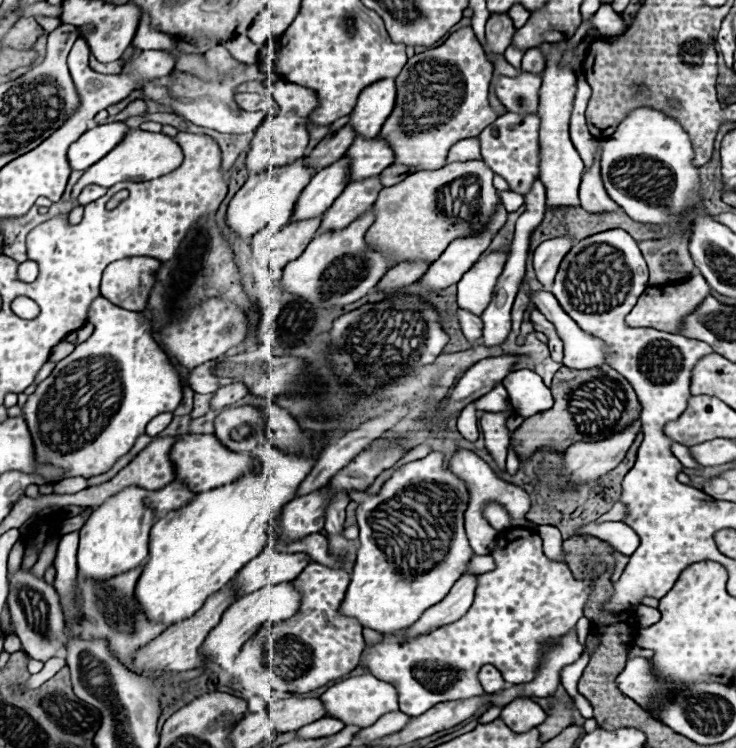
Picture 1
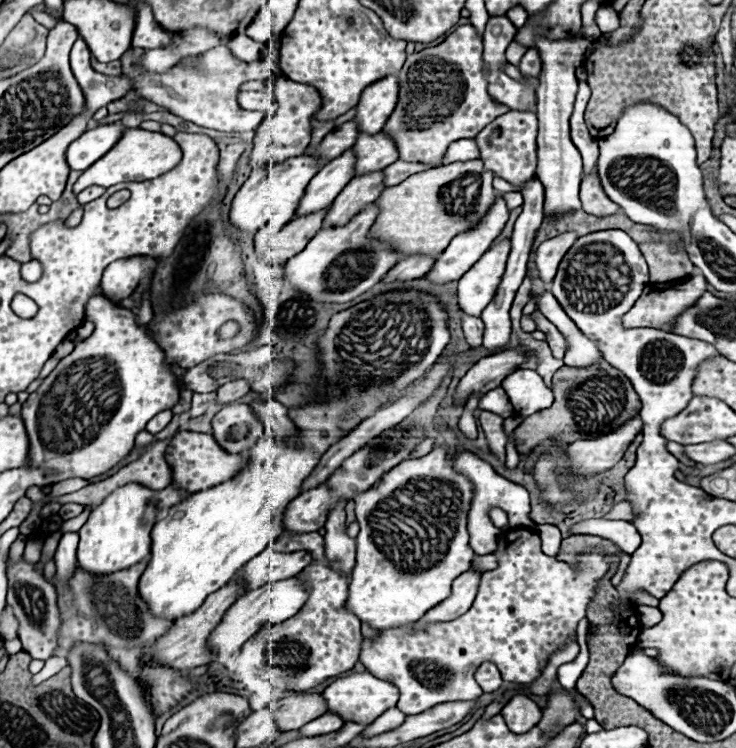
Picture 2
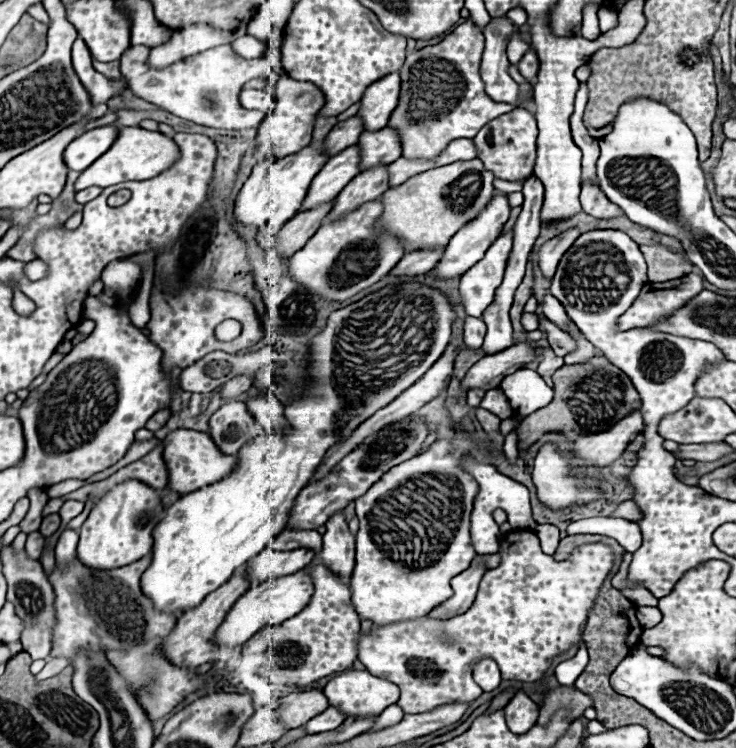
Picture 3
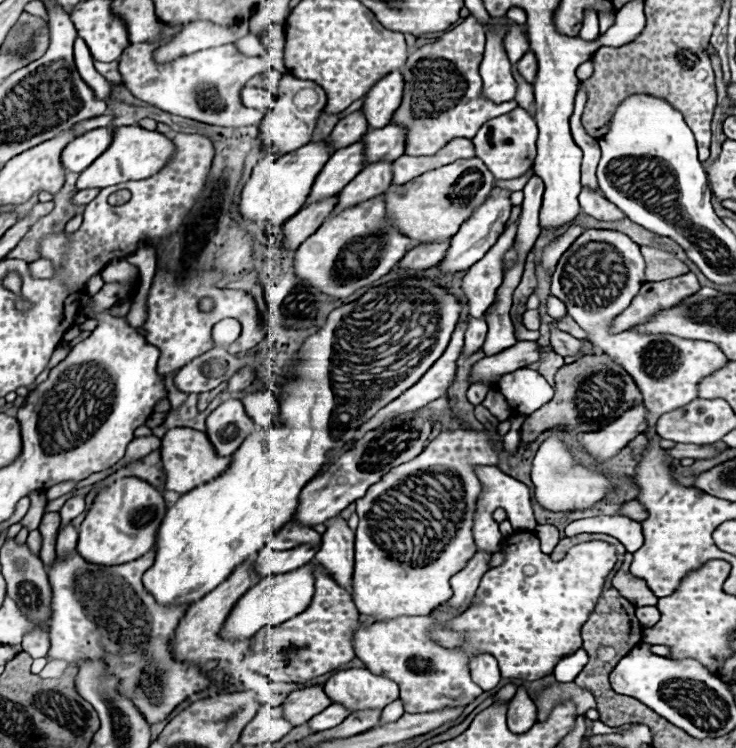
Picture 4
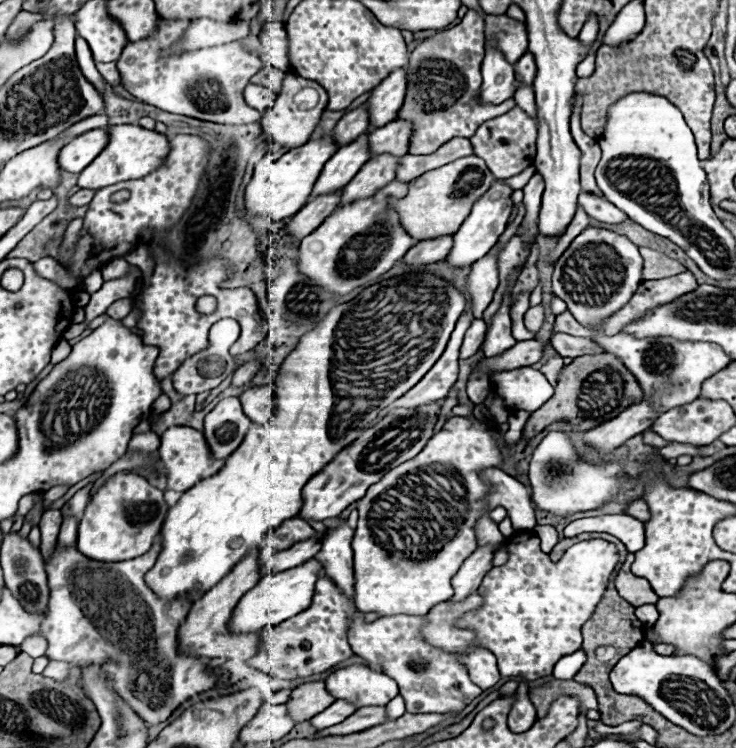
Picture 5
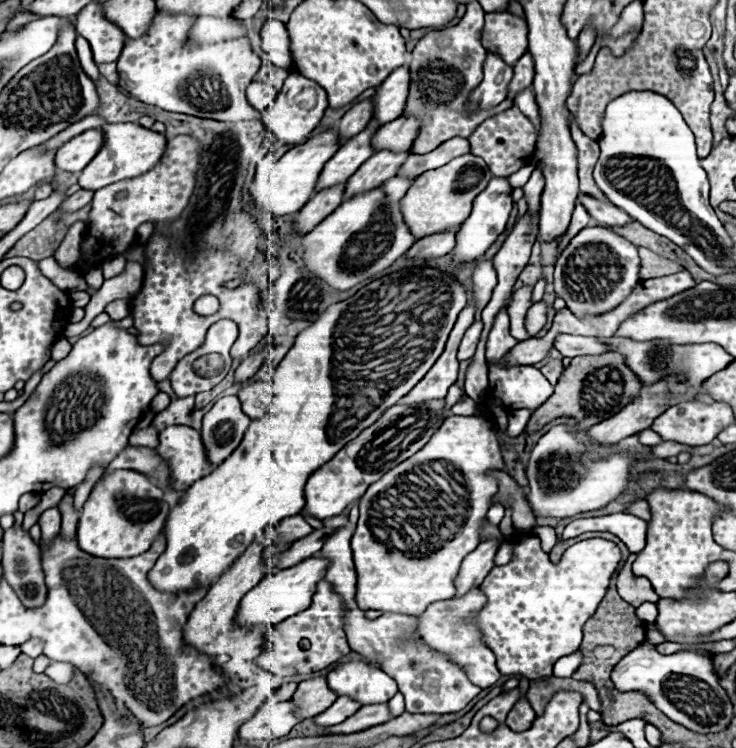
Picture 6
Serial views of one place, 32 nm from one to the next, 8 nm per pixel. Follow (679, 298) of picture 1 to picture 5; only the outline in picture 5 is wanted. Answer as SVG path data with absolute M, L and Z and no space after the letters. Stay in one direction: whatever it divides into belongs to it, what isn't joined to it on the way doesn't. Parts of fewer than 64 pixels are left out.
M682 272L682 274L660 278L660 280L644 280L638 286L638 290L634 292L634 296L630 298L630 302L626 306L622 306L622 310L618 310L612 316L602 320L602 332L618 334L624 324L644 316L654 306L672 302L674 298L678 298L690 290L696 290L696 288L698 288L696 278L690 272Z

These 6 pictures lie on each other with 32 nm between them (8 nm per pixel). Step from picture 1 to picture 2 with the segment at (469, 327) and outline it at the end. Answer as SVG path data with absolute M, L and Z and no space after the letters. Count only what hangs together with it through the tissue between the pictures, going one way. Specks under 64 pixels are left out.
M462 314L462 328L464 328L464 338L470 344L470 348L482 346L482 336L484 336L484 322L476 316Z

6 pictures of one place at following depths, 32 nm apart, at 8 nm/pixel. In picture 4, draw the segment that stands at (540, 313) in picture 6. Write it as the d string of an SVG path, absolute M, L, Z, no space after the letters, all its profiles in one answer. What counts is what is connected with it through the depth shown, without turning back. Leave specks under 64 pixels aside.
M534 308L534 310L526 310L524 316L522 316L522 322L528 330L538 330L540 324L542 324L542 318L540 318L540 308Z

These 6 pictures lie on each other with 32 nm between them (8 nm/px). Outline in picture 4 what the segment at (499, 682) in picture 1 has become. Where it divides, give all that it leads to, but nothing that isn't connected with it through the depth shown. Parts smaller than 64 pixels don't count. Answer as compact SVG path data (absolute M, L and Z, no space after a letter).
M476 654L468 662L472 680L482 690L492 690L500 682L500 670L496 666L496 658L490 654Z

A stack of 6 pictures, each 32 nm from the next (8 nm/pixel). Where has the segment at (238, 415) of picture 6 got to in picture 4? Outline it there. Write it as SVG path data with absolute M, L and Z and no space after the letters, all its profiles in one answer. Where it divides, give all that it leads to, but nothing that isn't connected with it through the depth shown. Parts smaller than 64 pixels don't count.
M236 398L224 400L206 418L206 436L218 456L232 456L252 428L254 422L246 416L242 402Z

